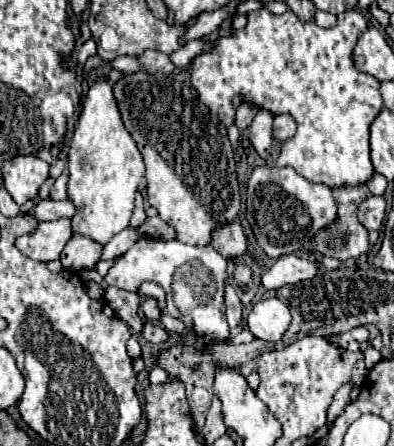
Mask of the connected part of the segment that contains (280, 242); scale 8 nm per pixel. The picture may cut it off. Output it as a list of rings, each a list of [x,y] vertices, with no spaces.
[[[261,166],[255,168],[249,182],[247,182],[247,222],[255,234],[259,248],[269,258],[281,258],[285,254],[295,254],[307,242],[311,242],[319,230],[331,224],[337,218],[337,202],[331,196],[331,188],[325,184],[315,184],[301,178],[293,168],[275,168],[275,166]]]

